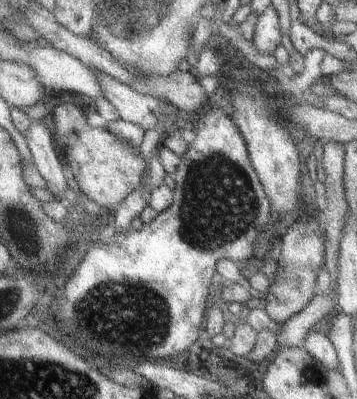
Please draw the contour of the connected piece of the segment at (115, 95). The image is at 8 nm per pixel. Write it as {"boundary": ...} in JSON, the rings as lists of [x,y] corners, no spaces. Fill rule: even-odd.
{"boundary":[[[92,67],[92,71],[98,75],[102,91],[106,91],[107,100],[116,107],[124,120],[138,123],[146,131],[150,131],[158,123],[158,119],[162,115],[160,98],[139,93],[122,83],[120,79],[103,73],[96,67]]]}

